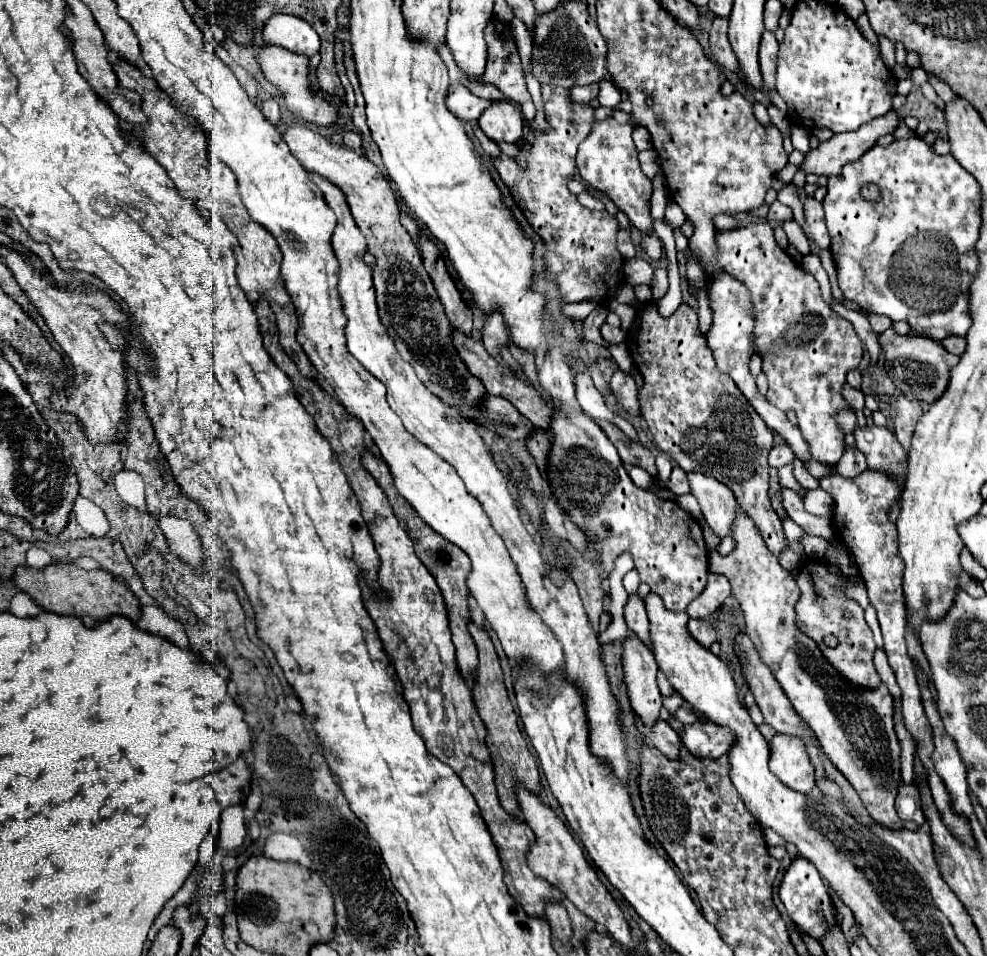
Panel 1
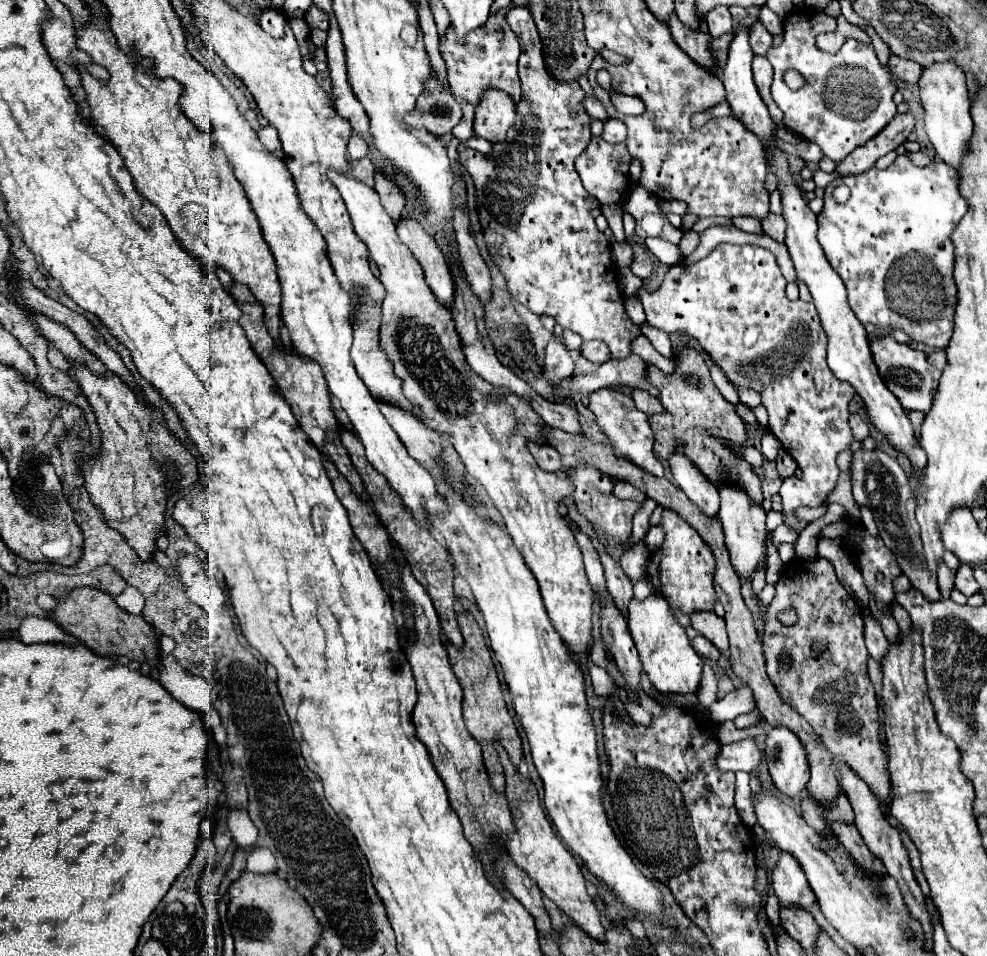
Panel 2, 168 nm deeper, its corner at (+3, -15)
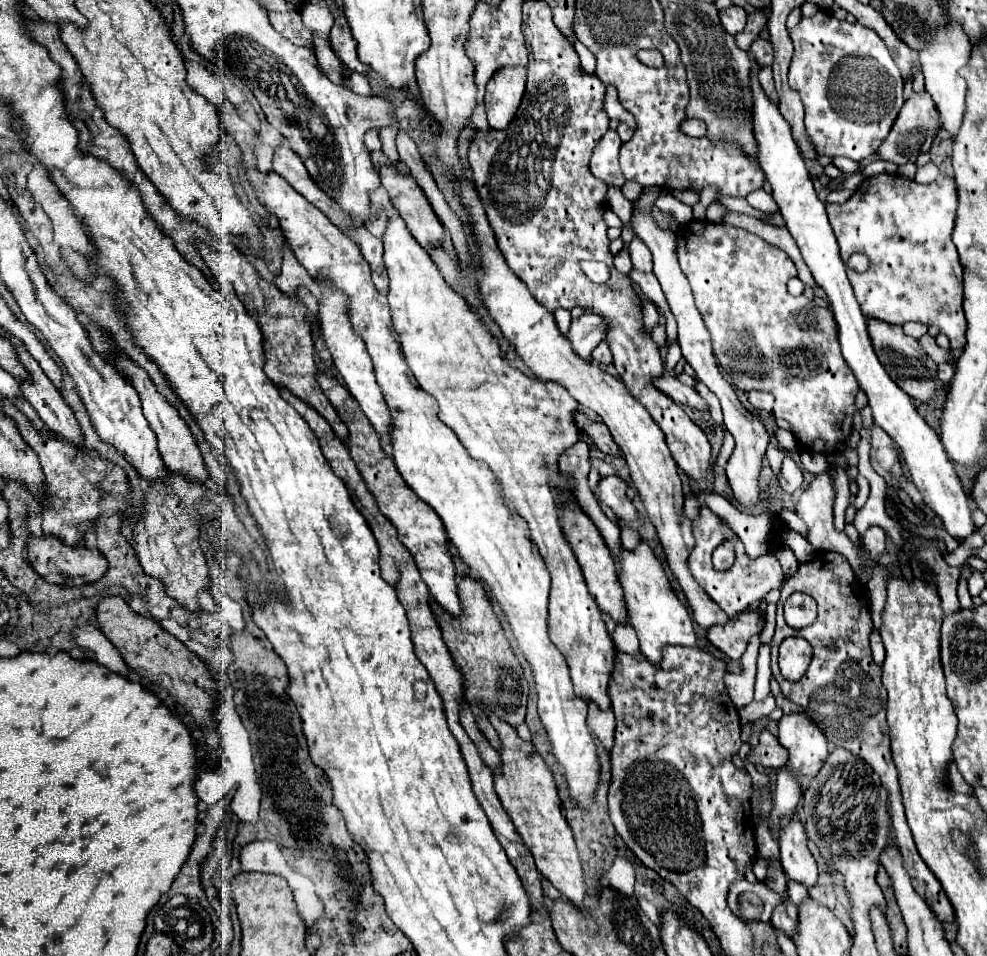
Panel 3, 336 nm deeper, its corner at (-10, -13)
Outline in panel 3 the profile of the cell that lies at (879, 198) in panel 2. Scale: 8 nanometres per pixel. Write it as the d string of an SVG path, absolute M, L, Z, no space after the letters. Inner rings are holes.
M876 174L870 182L858 188L844 204L826 204L830 224L834 228L842 262L848 264L850 256L862 252L870 258L866 272L854 272L848 268L854 294L868 318L876 318L888 324L904 324L908 320L926 326L938 326L942 334L950 338L950 348L960 350L966 342L966 318L962 310L962 266L952 242L952 230L956 224L958 188L954 178L942 174L930 184L920 184L900 174Z

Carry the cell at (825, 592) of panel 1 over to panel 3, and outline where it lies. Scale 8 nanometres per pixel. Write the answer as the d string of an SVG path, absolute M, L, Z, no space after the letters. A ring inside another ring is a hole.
M822 552L814 560L800 564L796 574L788 578L782 586L780 600L778 600L778 616L776 616L776 634L772 638L772 674L778 680L778 684L782 684L780 688L784 696L790 702L798 704L814 720L814 724L824 732L824 736L828 738L832 746L844 748L850 754L856 754L880 776L888 792L888 800L890 800L888 814L892 820L896 844L900 846L904 854L904 866L908 866L908 872L912 874L912 884L916 886L916 892L928 900L934 914L938 914L938 920L942 922L946 930L946 940L954 940L956 920L952 918L952 904L948 902L936 876L928 870L928 866L920 858L912 832L906 822L906 812L902 806L902 794L900 794L900 784L898 784L898 770L894 766L892 750L890 750L890 734L888 734L888 724L886 724L888 700L886 700L886 690L880 678L882 668L872 660L872 652L870 652L872 628L874 626L870 618L870 608L868 608L868 594L866 594L864 584L856 578L850 562L846 560L846 556L838 552ZM794 592L814 596L818 604L816 622L802 630L790 628L784 622L784 614L782 614L782 606L786 598ZM788 636L804 636L812 644L812 650L814 650L808 672L798 682L784 680L778 668L778 646Z

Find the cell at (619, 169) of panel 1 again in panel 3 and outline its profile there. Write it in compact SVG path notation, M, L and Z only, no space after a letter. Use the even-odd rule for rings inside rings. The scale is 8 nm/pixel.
M608 130L604 134L604 138L598 142L594 154L592 154L592 160L590 160L590 172L600 178L602 182L610 184L610 186L622 186L626 182L622 170L620 170L620 162L618 162L618 156L620 156L620 146L622 146L622 140L616 132Z

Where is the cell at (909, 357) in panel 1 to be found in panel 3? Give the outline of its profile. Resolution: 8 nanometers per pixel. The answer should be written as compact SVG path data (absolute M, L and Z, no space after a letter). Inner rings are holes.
M868 318L868 334L872 336L872 344L874 344L874 350L882 362L882 366L886 368L890 378L910 398L914 398L916 402L928 404L944 394L944 382L938 378L936 362L924 354L918 340L914 340L902 332L902 326L892 326L892 324L884 324L884 322L876 322L876 320Z

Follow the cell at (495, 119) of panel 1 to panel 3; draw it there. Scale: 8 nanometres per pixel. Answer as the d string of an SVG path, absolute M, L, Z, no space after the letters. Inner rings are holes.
M504 68L492 76L486 90L486 114L490 128L504 130L516 116L526 90L526 70Z

